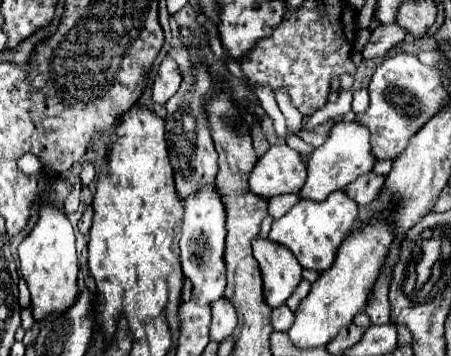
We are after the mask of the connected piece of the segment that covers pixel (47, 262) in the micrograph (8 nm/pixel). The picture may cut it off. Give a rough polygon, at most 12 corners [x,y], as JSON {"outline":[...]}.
{"outline":[[53,203],[19,245],[35,321],[77,299],[75,235]]}

